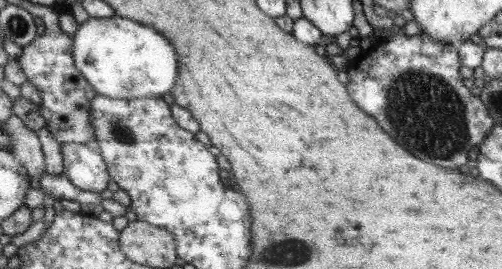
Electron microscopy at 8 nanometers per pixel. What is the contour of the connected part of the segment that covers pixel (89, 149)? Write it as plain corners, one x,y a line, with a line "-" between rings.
97,140
91,144
63,144
65,154
65,166
67,166
67,176
81,189
101,193
109,187
111,183
111,173
101,145

